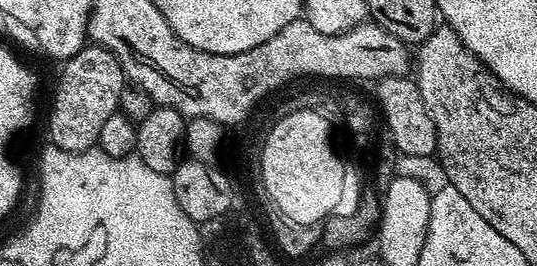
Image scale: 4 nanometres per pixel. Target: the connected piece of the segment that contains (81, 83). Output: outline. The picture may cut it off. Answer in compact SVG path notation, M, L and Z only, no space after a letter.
M94 43L84 44L77 55L62 62L59 82L55 85L55 102L51 105L51 138L58 149L83 153L98 142L101 127L119 109L125 88L123 68L110 51Z

